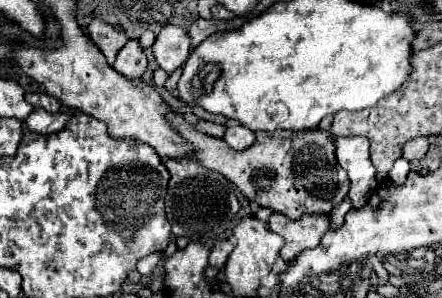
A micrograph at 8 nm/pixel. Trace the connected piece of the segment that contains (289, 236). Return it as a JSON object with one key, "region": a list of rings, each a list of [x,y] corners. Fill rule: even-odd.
{"region":[[[272,214],[268,220],[268,228],[286,240],[280,256],[284,260],[292,260],[298,252],[318,246],[320,238],[330,230],[330,216],[304,214],[298,220],[290,220],[284,214]]]}

